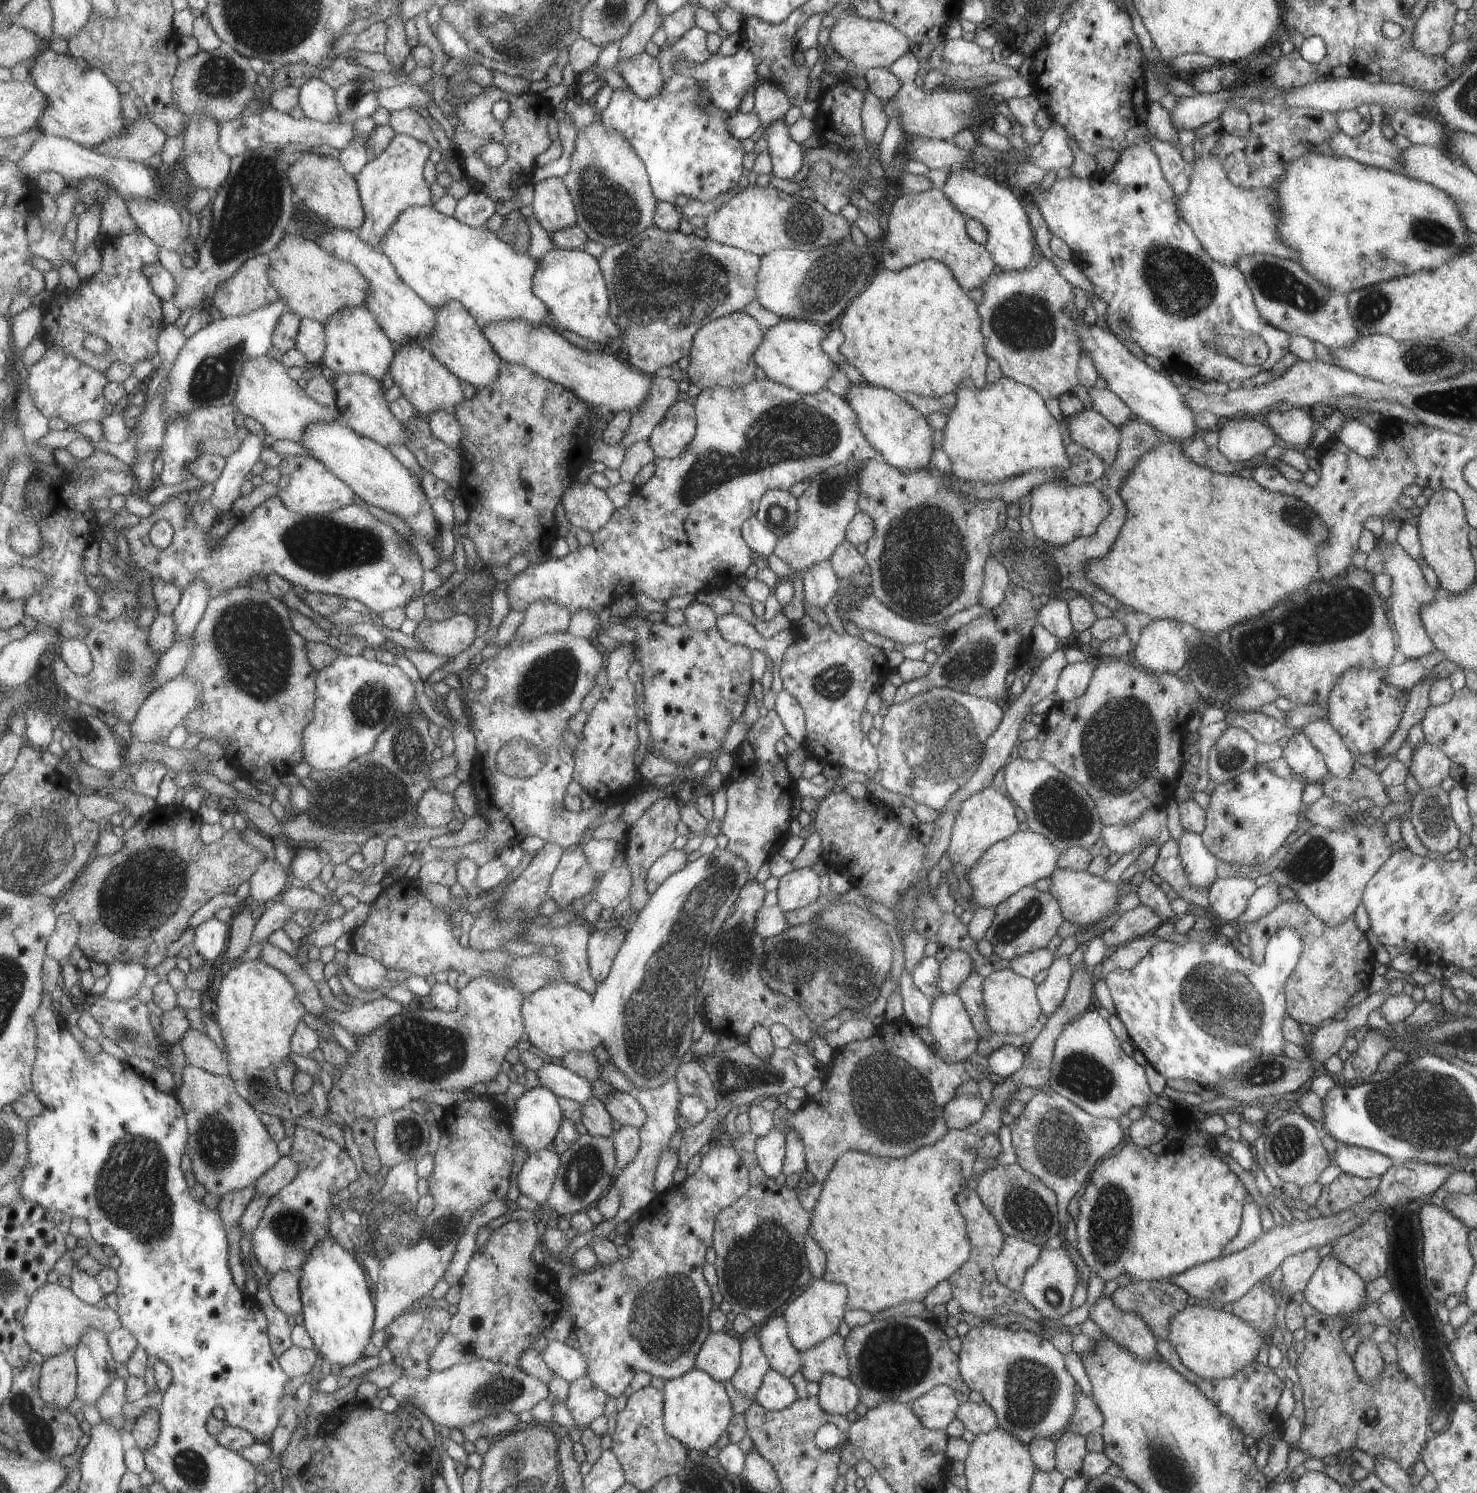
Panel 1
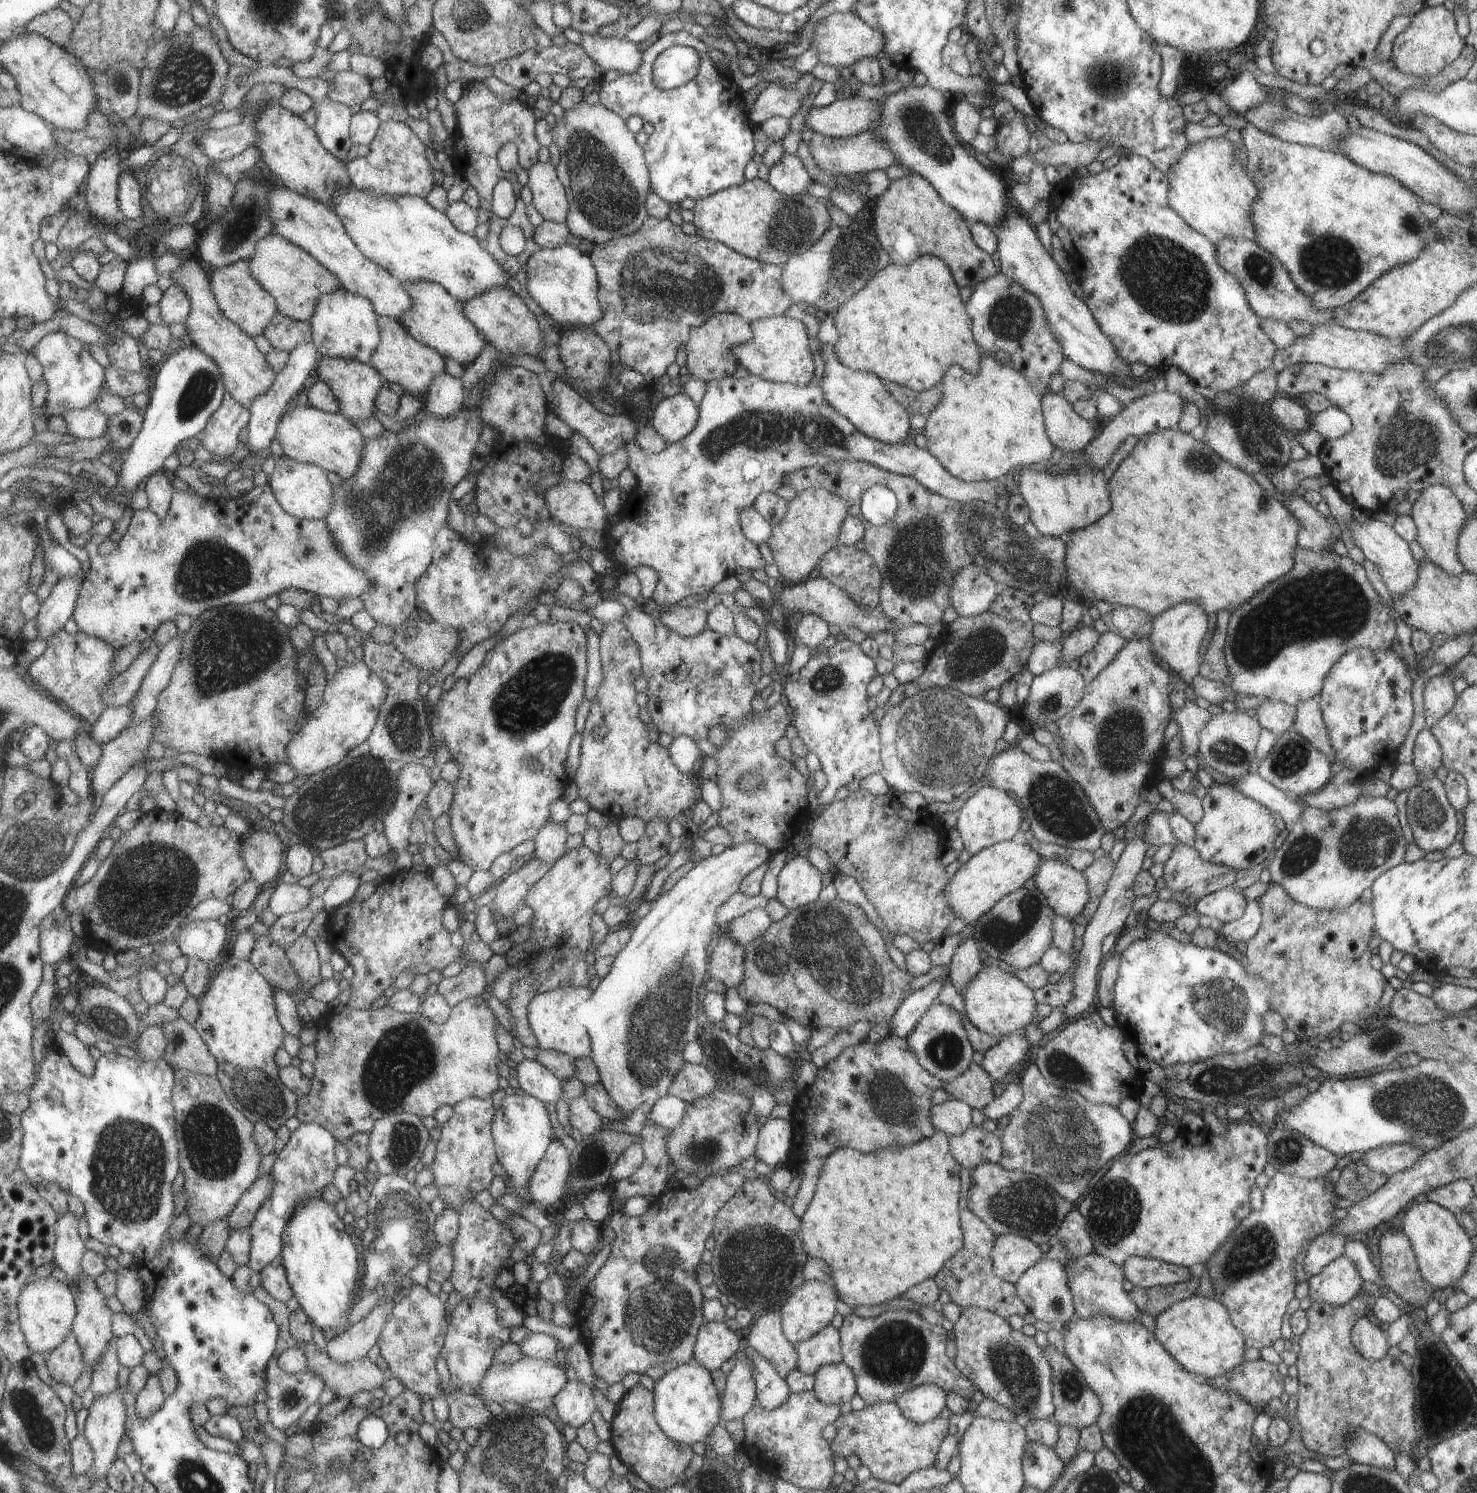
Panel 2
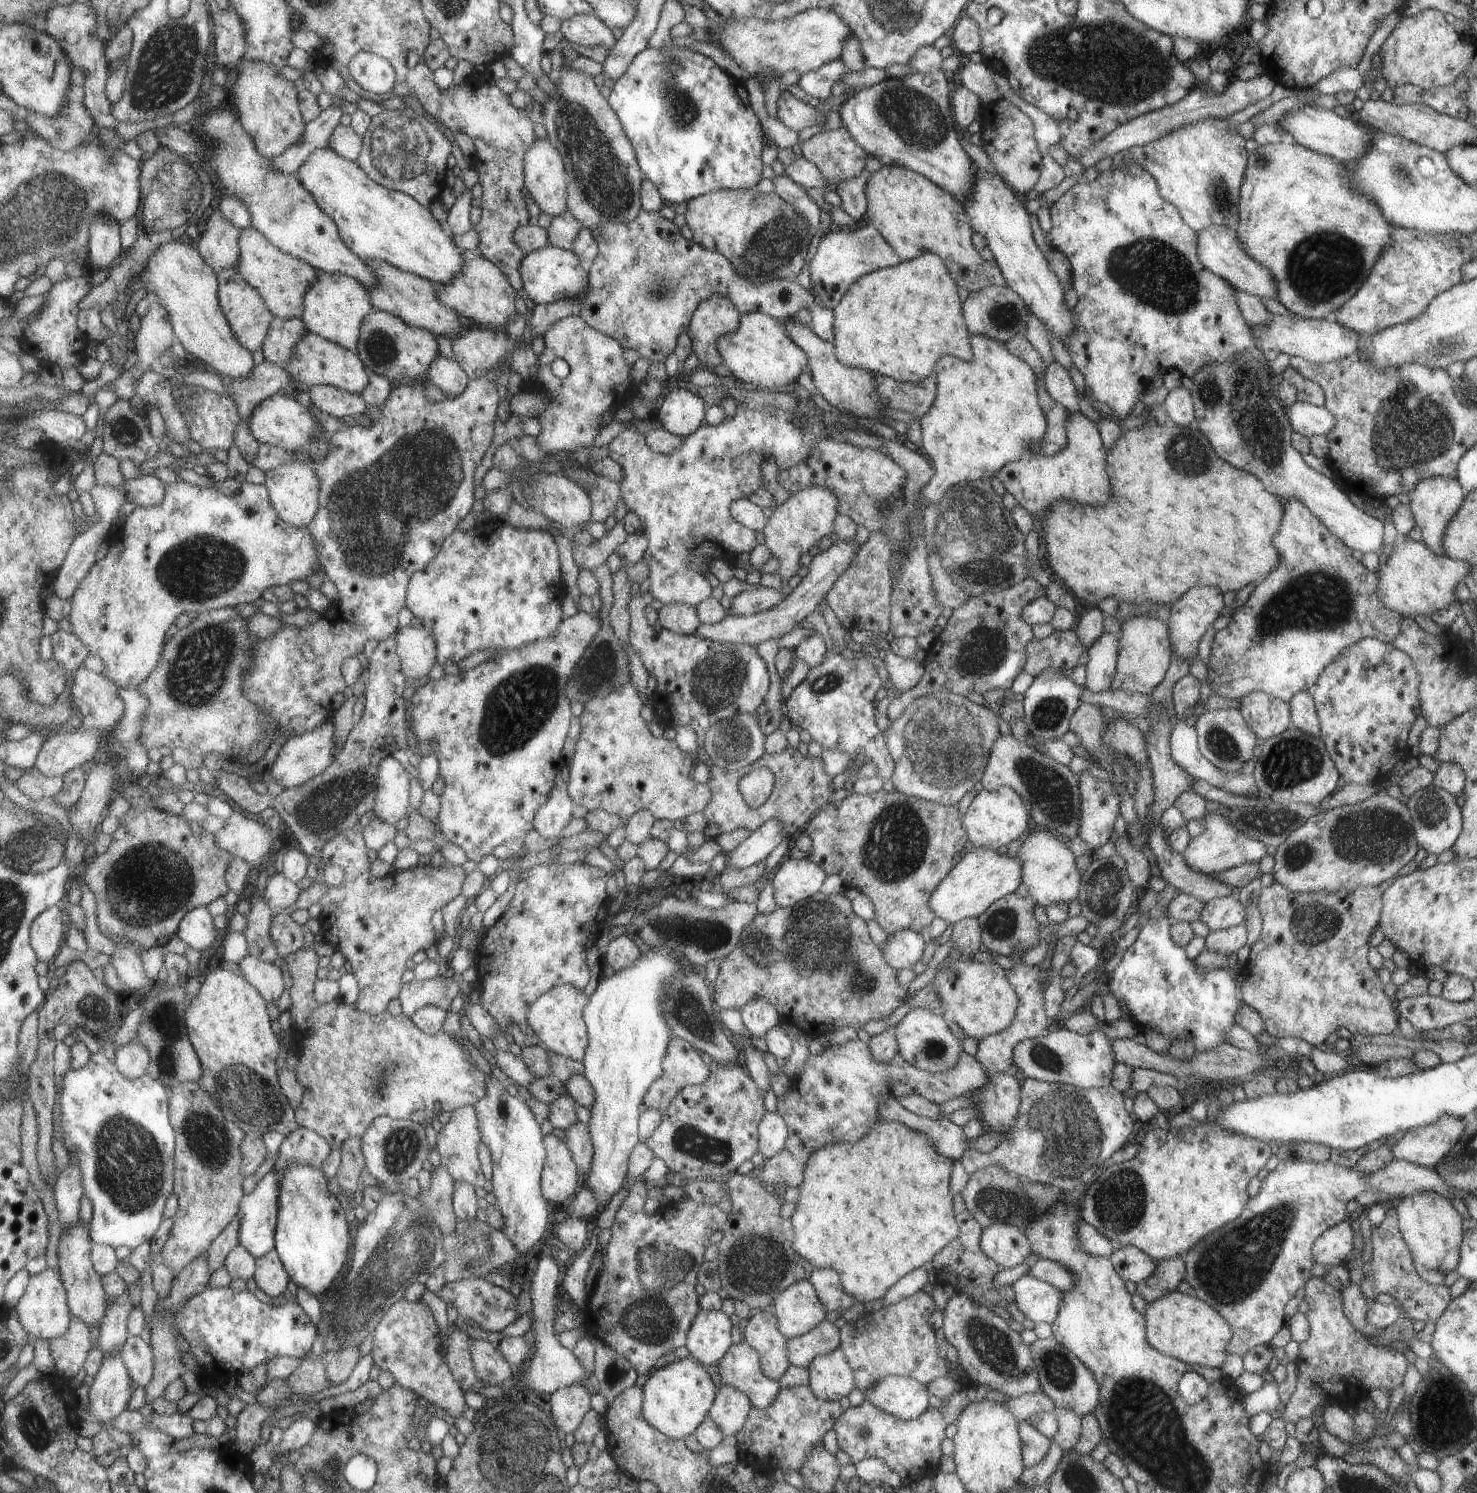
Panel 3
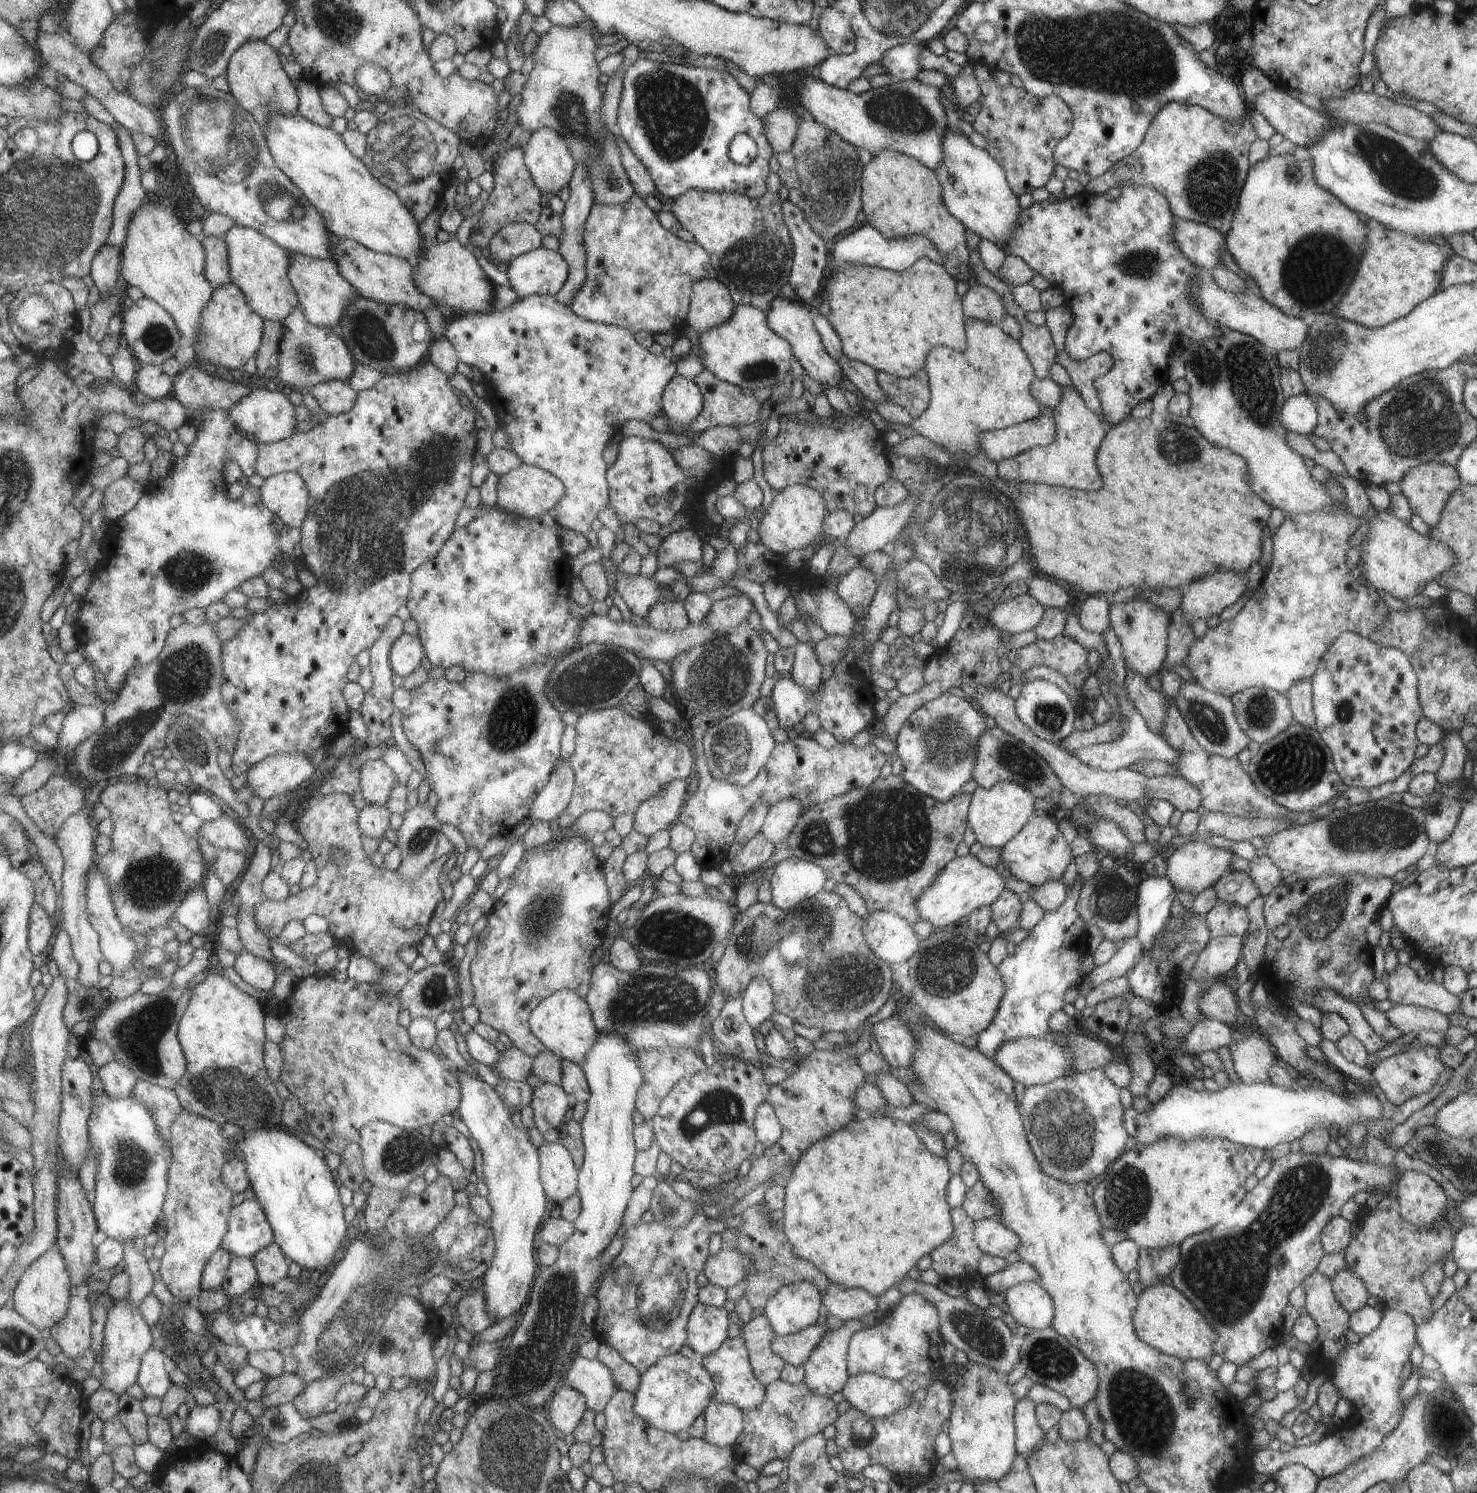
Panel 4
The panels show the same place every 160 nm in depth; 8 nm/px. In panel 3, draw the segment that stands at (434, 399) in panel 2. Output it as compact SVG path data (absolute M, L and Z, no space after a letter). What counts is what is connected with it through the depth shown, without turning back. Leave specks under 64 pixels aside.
M439 354L428 370L427 379L452 399L466 391L471 378L453 356Z

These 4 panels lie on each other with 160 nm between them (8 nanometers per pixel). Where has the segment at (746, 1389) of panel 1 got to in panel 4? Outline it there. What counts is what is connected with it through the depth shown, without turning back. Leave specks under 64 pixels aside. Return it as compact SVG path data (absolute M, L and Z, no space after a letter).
M710 1402L704 1410L701 1439L716 1447L731 1447L742 1429L742 1409L731 1403Z

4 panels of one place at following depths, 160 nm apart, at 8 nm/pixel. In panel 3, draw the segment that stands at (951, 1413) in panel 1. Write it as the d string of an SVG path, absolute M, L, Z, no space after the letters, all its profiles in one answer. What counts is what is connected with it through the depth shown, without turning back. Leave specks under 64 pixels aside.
M889 1375L862 1392L863 1398L875 1408L901 1420L917 1418L927 1410L927 1386L919 1381Z

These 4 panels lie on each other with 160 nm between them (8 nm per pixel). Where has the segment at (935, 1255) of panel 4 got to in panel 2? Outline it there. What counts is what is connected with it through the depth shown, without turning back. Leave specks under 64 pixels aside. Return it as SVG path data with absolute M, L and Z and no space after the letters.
M961 1196L959 1207L960 1227L964 1234L963 1246L933 1276L932 1279L938 1286L938 1290L945 1291L950 1296L950 1301L960 1306L961 1309L977 1307L996 1312L999 1316L1004 1316L1005 1319L1012 1314L1023 1316L1028 1312L1028 1308L1017 1296L1014 1284L999 1280L991 1272L991 1261L988 1259L988 1252L995 1240L995 1235L982 1220L979 1220L967 1208L966 1196Z

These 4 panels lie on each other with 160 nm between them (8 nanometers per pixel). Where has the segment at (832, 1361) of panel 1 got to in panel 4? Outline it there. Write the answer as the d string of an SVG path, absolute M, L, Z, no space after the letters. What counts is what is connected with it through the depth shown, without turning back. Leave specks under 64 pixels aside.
M809 1325L785 1336L775 1336L771 1348L785 1363L799 1366L808 1358L816 1344L825 1336L826 1326Z

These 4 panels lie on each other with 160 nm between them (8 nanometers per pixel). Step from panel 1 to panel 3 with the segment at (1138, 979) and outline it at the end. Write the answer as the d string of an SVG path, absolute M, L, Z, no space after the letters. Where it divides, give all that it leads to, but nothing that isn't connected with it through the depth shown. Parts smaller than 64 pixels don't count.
M1147 887L1134 902L1138 933L1133 944L1124 950L1121 960L1110 965L1108 987L1116 999L1123 1001L1121 1006L1127 1005L1130 1020L1139 1032L1149 1027L1168 1036L1172 1043L1177 1036L1185 1034L1192 1039L1194 1052L1211 1051L1226 1042L1225 1034L1235 1023L1233 1015L1239 1008L1235 982L1225 970L1203 973L1185 957L1184 948L1171 942L1169 928L1175 921L1166 913L1167 901L1159 899L1157 893Z

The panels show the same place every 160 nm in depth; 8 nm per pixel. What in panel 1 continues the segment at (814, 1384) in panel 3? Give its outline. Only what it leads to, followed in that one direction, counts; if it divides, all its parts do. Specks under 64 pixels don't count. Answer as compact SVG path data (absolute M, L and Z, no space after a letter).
M825 1374L818 1380L819 1405L830 1415L845 1416L860 1400L859 1386L847 1377Z

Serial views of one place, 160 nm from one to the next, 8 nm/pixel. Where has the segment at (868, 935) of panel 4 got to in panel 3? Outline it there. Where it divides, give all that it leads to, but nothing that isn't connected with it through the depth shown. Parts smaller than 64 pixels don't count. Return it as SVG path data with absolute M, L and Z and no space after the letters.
M901 929L889 935L882 947L884 960L895 970L911 969L921 958L925 942L919 933L911 929Z

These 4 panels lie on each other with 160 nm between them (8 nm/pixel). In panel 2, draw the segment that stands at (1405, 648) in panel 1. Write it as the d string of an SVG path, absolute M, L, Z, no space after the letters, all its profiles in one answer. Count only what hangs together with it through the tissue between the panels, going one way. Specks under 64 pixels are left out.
M1368 515L1363 522L1357 522L1351 517L1348 530L1355 546L1361 550L1364 558L1373 562L1378 568L1382 582L1391 598L1400 597L1405 594L1406 590L1414 587L1417 571L1419 571L1418 562L1413 559L1407 547L1408 541L1397 536L1388 520L1382 519L1380 516Z

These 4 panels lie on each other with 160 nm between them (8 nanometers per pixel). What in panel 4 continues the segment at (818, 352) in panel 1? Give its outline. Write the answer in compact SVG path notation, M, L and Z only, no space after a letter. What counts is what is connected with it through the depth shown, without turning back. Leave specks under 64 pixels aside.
M736 305L731 318L716 327L709 327L698 336L698 348L694 353L704 368L722 381L745 390L775 386L789 370L792 348L784 337L768 327L762 309L749 305Z

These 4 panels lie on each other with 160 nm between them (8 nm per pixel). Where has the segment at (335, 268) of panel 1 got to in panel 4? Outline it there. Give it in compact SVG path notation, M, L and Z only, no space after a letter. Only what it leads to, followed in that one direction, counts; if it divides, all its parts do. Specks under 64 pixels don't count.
M235 225L225 234L230 252L232 282L244 293L251 308L265 320L285 320L299 307L300 298L290 279L291 254L286 248L251 227Z

